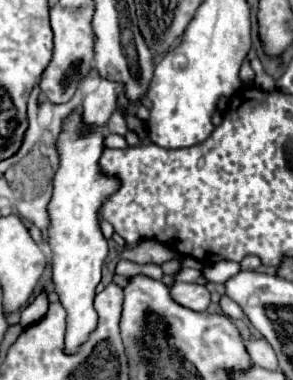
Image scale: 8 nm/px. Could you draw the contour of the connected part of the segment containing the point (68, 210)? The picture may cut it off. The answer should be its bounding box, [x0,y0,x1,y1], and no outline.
[47,108,121,354]

